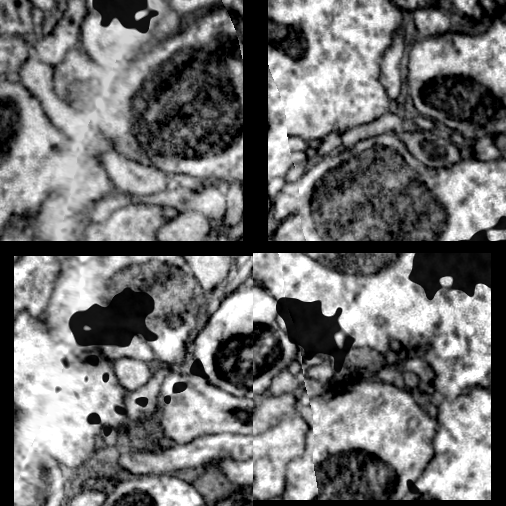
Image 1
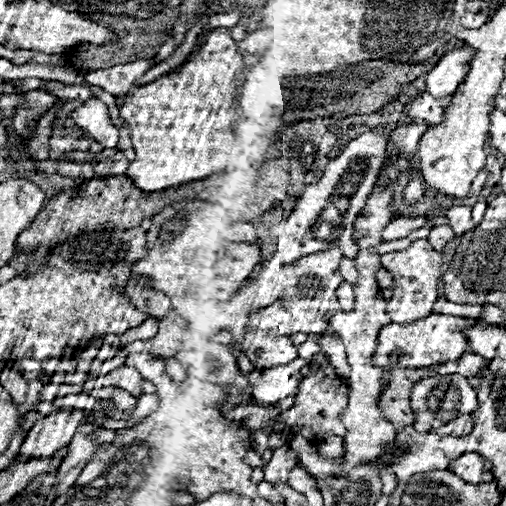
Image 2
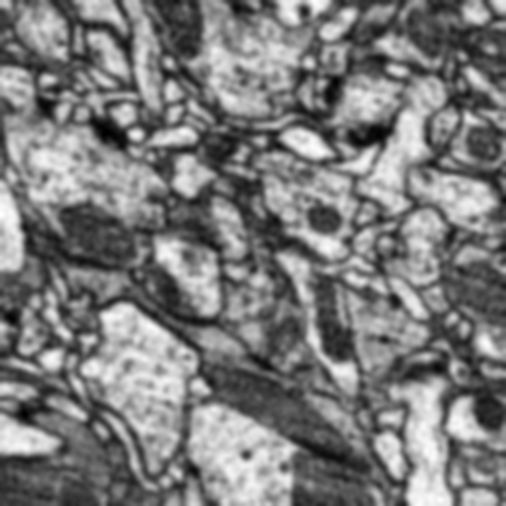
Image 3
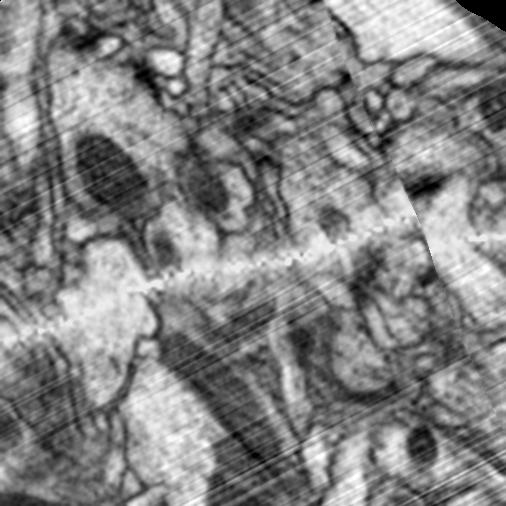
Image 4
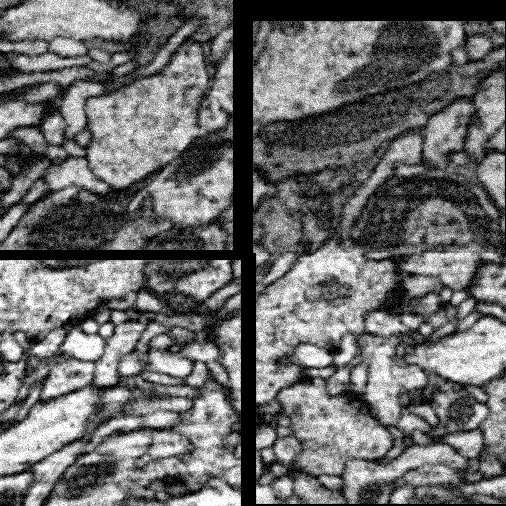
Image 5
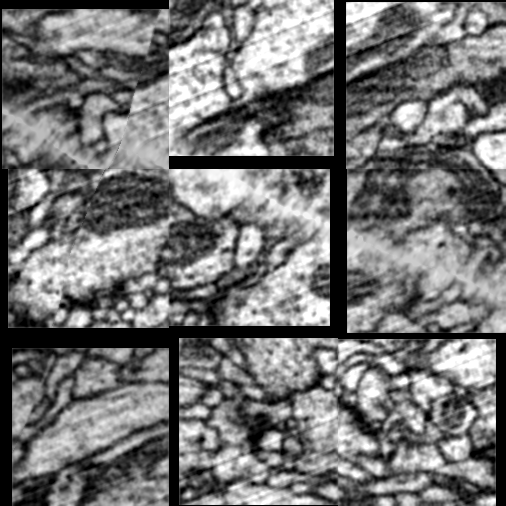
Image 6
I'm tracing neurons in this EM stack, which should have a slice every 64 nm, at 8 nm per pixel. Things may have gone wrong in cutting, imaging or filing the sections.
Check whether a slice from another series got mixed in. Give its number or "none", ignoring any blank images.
1

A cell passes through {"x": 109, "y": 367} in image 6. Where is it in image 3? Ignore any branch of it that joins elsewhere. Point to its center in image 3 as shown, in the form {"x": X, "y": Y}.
{"x": 105, "y": 50}

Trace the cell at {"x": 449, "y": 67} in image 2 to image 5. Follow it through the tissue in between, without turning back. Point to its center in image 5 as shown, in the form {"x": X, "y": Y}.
{"x": 445, "y": 134}

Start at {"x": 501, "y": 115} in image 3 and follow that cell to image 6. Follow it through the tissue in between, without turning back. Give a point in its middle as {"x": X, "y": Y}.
{"x": 459, "y": 450}

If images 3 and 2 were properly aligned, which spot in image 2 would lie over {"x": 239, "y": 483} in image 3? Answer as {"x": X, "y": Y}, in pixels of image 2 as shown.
{"x": 306, "y": 6}

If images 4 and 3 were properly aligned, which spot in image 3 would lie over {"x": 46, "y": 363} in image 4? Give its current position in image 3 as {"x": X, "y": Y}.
{"x": 104, "y": 427}

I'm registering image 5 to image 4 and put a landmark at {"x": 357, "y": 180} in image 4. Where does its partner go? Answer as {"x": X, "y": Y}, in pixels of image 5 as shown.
{"x": 325, "y": 339}

